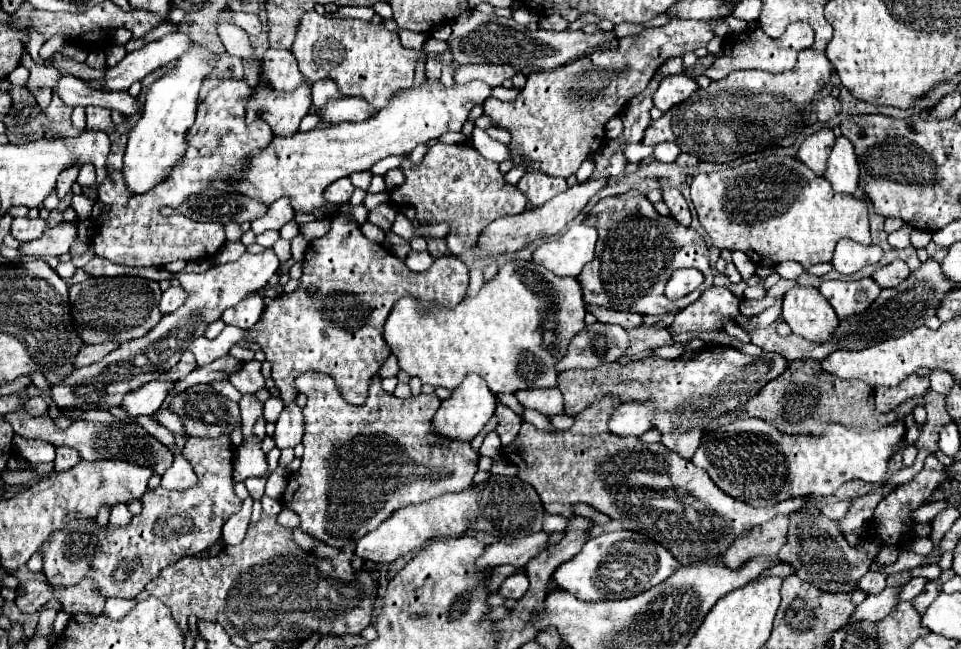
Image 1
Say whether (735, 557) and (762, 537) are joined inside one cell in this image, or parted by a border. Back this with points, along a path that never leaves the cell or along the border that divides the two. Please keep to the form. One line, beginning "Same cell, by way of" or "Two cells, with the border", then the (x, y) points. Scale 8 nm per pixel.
Same cell, by way of (749, 551)

